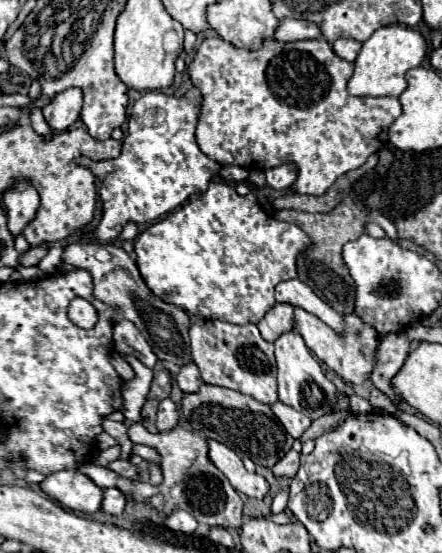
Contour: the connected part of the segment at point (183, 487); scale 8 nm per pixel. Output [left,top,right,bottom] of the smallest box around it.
[77,424,243,530]

